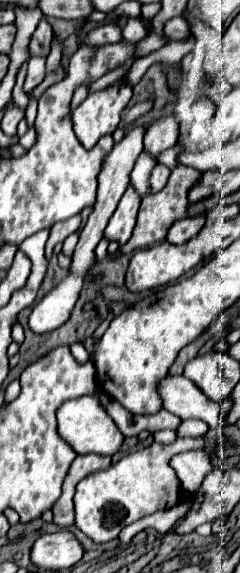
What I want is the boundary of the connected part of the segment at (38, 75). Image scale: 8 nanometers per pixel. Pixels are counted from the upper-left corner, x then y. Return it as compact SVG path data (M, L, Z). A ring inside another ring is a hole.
M29 58L23 92L29 96L33 88L37 88L43 82L43 78L45 78L45 58Z

